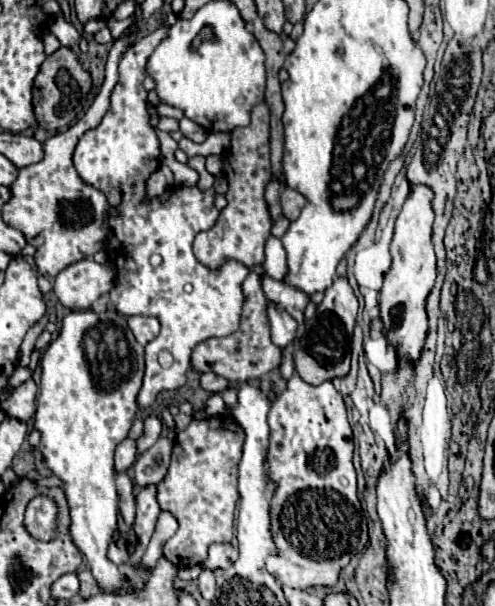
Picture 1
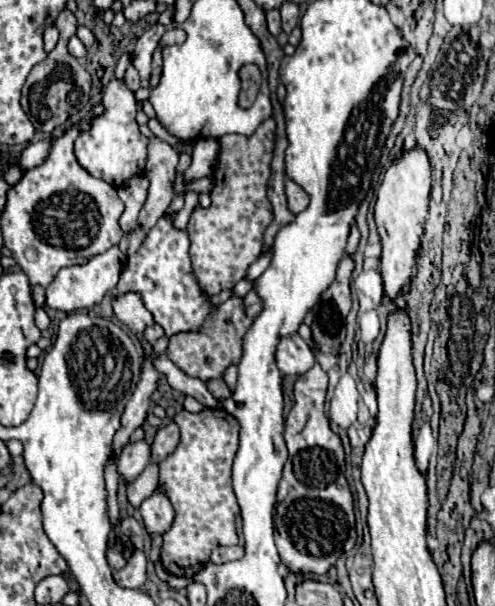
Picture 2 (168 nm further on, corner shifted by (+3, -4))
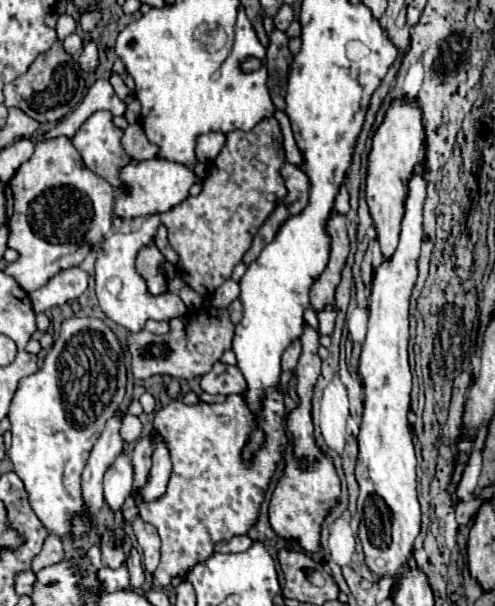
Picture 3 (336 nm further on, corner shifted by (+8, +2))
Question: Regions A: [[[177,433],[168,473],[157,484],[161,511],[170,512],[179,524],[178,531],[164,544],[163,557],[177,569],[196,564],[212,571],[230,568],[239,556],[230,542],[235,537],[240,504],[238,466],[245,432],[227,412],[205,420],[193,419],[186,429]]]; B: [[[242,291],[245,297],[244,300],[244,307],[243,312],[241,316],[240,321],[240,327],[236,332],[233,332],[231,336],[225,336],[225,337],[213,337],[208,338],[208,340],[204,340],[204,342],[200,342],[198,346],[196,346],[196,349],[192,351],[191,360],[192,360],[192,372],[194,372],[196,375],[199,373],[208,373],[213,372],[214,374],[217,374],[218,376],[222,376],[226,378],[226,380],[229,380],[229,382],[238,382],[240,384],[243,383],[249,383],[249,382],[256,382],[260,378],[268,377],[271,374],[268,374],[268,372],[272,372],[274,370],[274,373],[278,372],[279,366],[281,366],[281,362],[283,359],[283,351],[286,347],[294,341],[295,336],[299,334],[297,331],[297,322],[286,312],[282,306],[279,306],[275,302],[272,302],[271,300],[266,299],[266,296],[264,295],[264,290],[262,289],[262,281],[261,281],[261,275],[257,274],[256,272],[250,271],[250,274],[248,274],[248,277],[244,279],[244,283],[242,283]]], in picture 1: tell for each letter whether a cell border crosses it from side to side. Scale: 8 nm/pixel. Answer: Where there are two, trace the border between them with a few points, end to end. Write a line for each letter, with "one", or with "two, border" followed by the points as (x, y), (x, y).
A: two, border (229, 543), (214, 542), (208, 548), (201, 565)
B: two, border (268, 300), (266, 303), (266, 315), (269, 319), (271, 340), (283, 350)

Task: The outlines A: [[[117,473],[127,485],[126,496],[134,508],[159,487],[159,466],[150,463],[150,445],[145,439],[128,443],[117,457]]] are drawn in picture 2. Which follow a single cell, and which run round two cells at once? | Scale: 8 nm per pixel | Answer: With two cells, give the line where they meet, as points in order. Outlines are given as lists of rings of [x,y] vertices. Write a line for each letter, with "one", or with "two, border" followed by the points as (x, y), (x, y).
A: two, border (150, 463), (139, 474), (127, 485)

